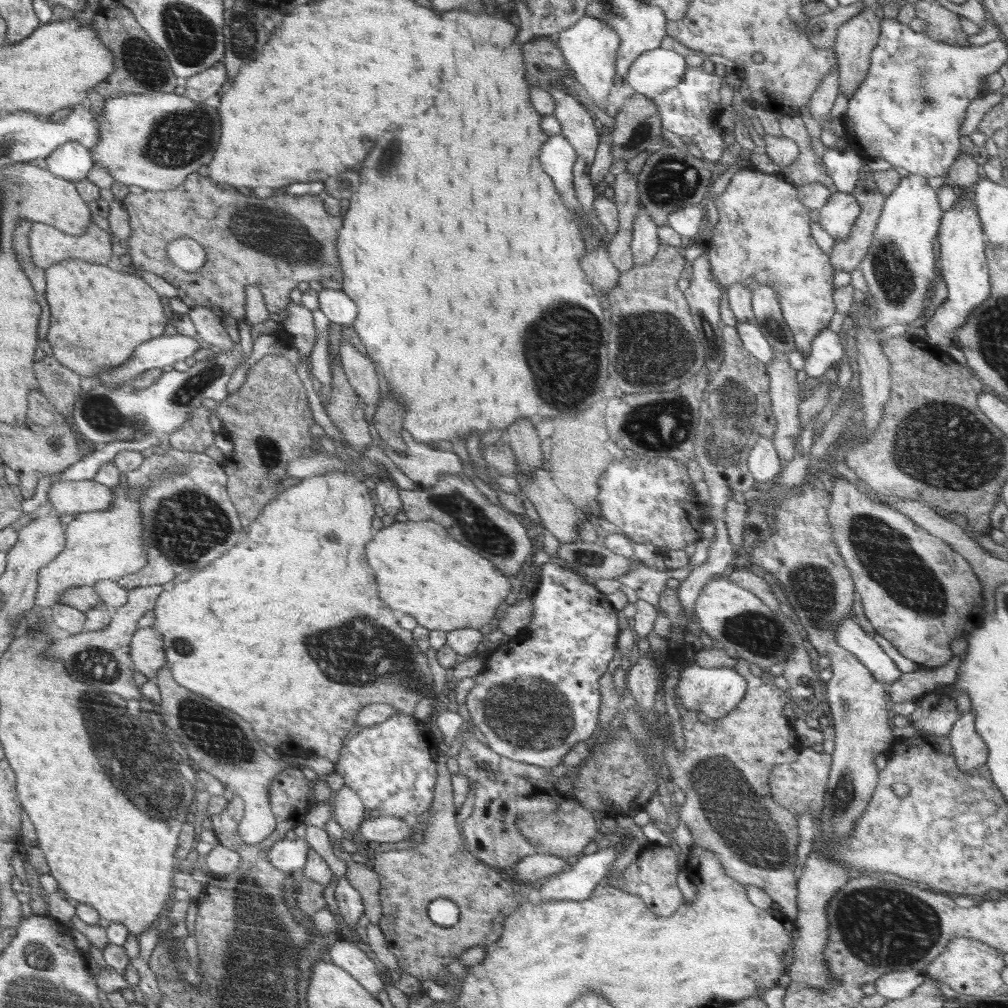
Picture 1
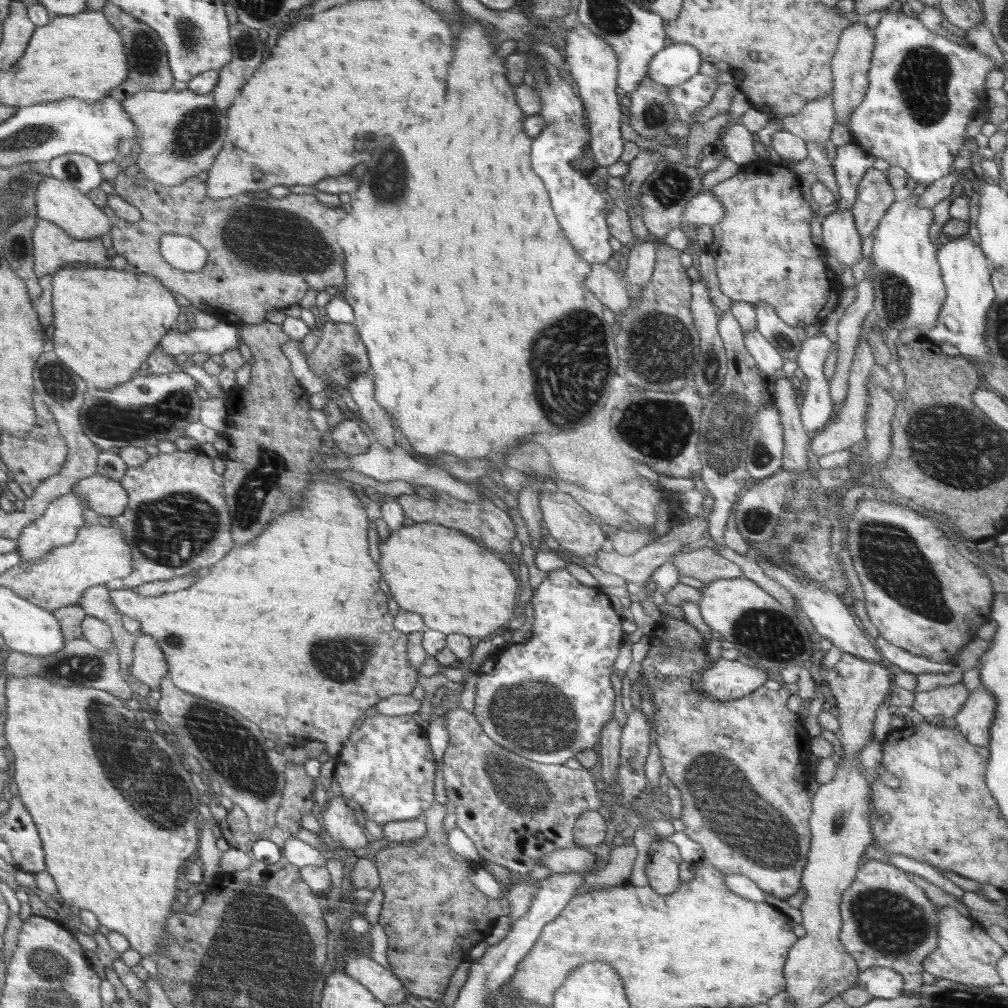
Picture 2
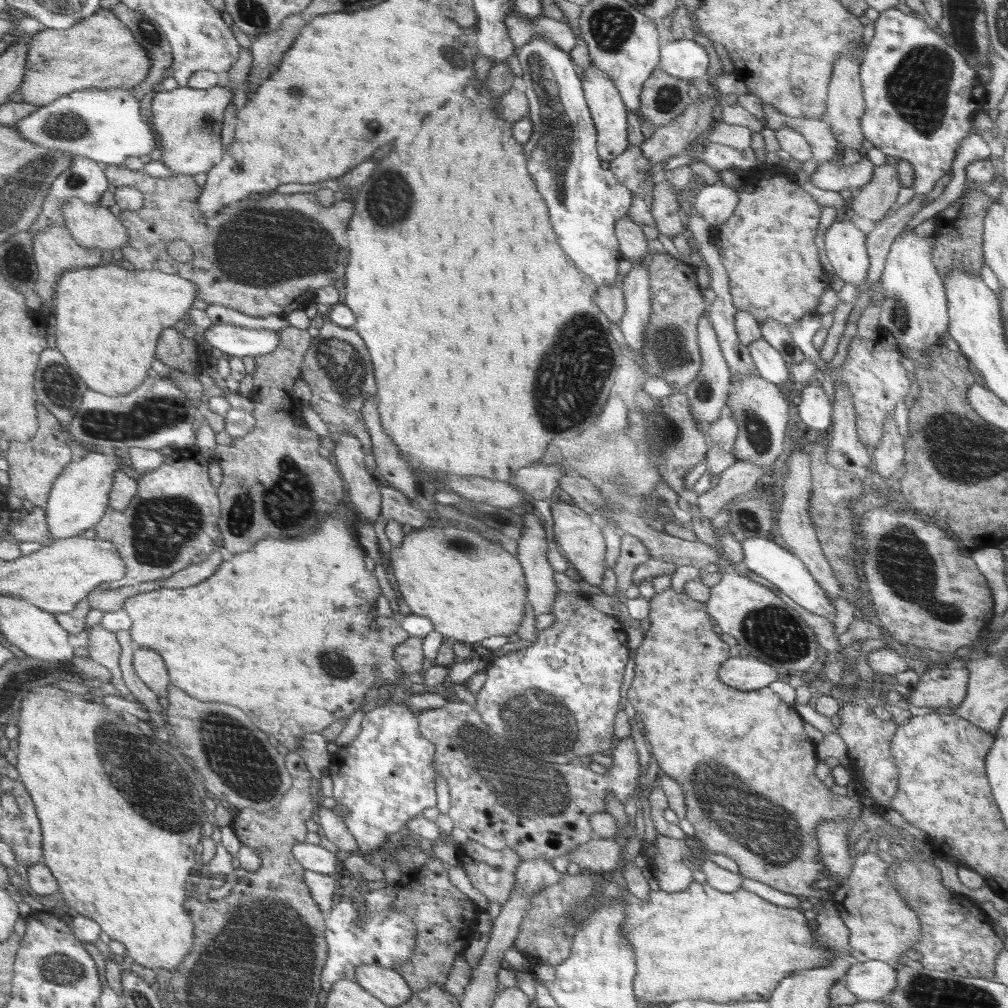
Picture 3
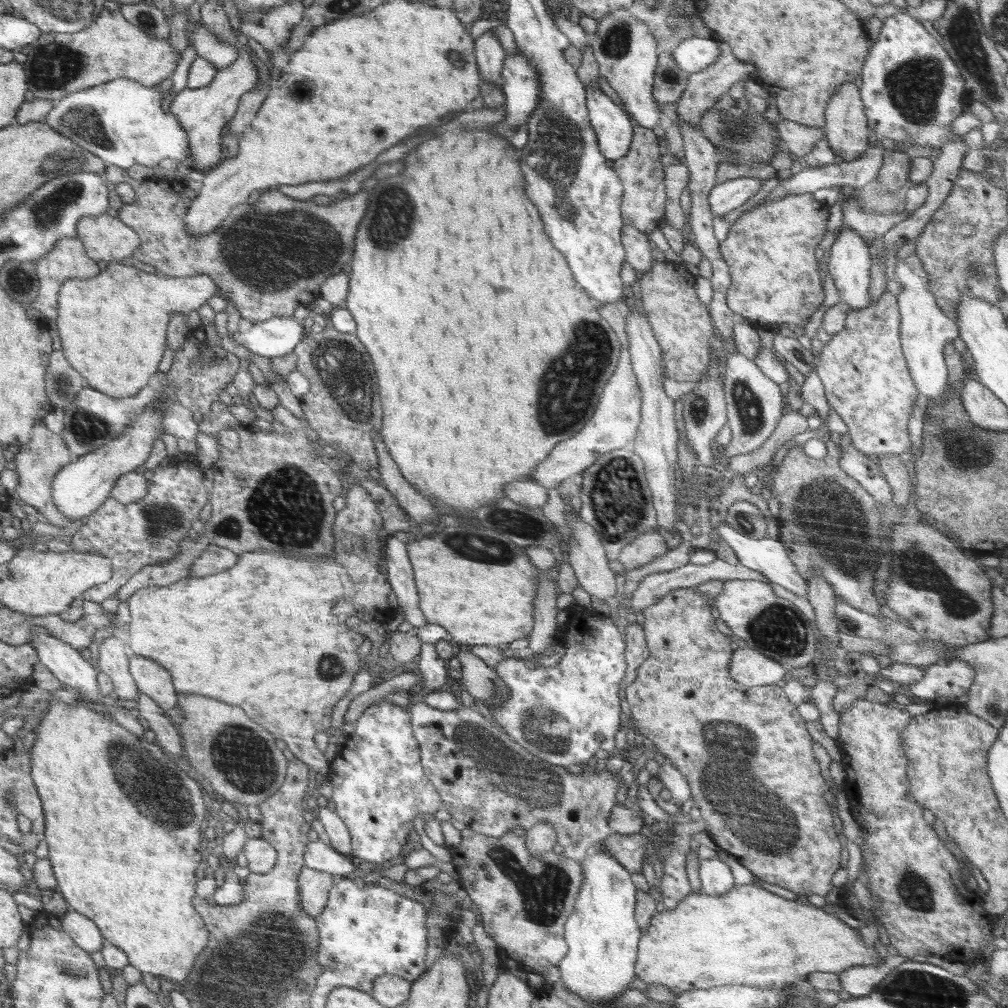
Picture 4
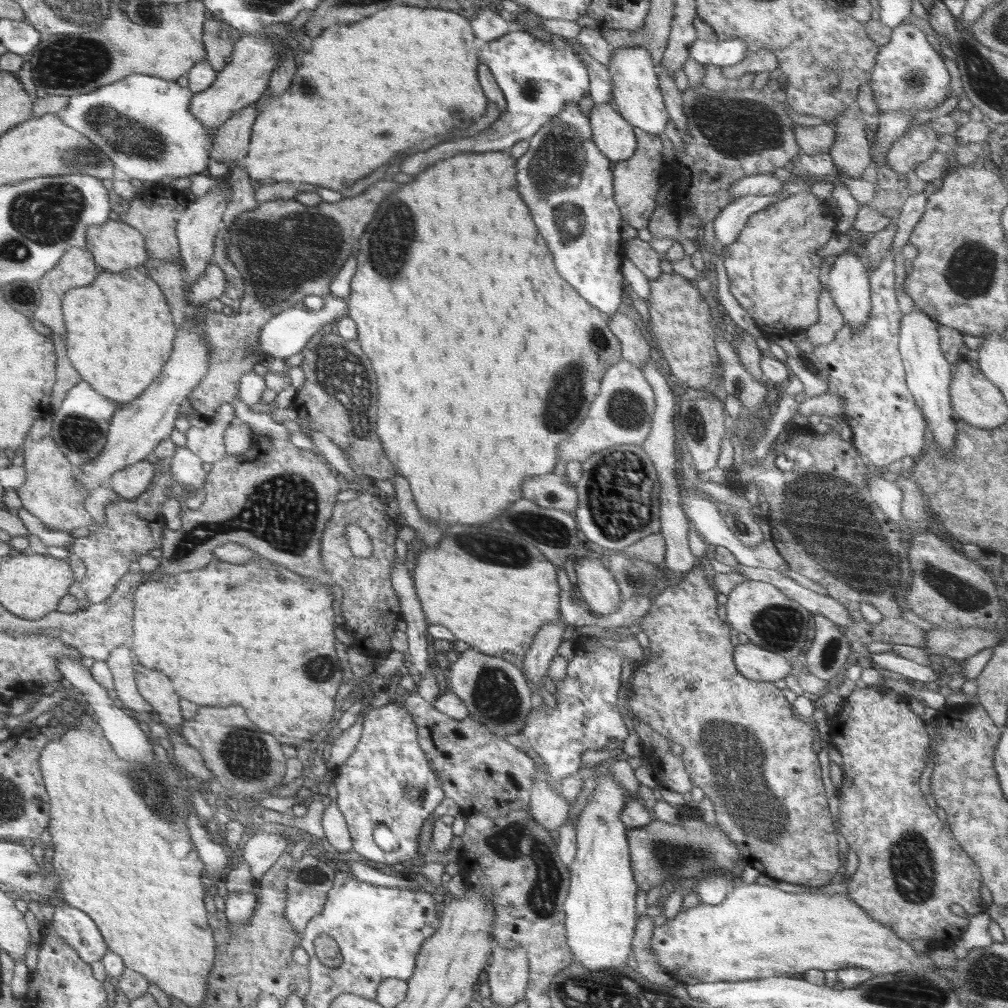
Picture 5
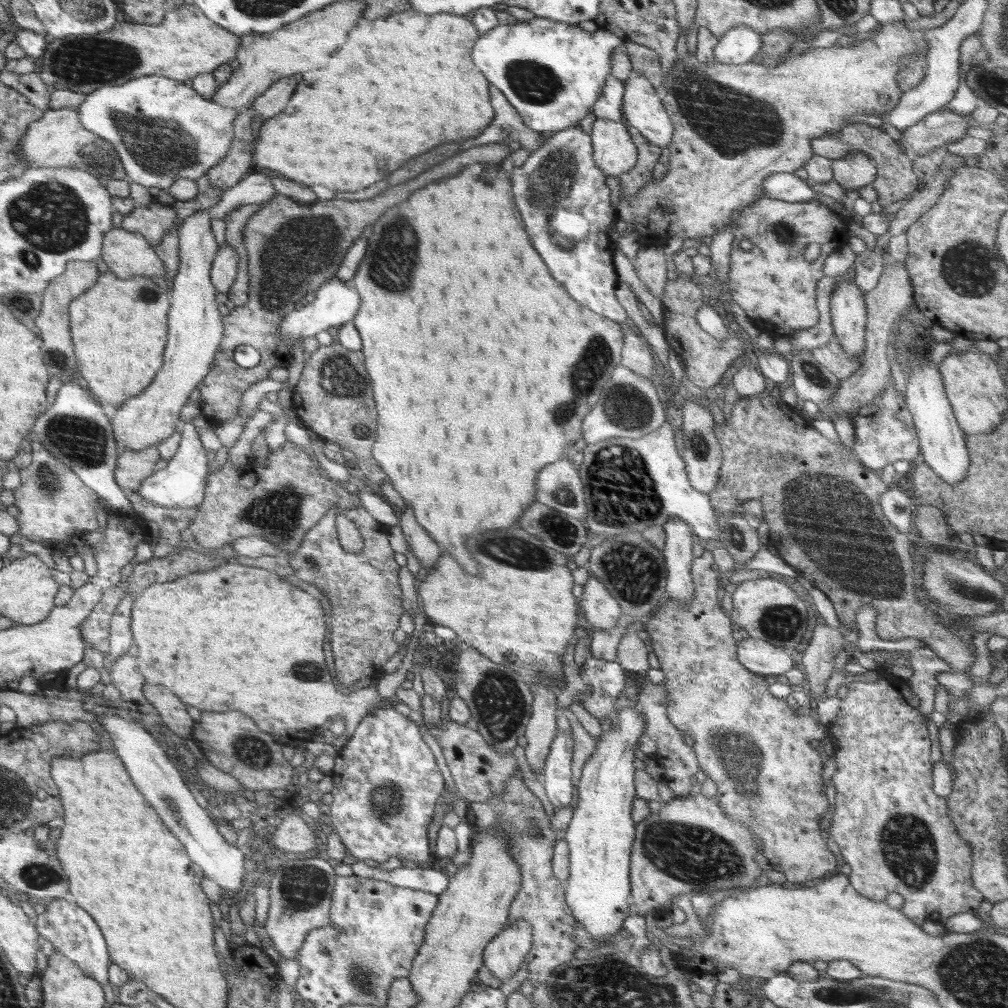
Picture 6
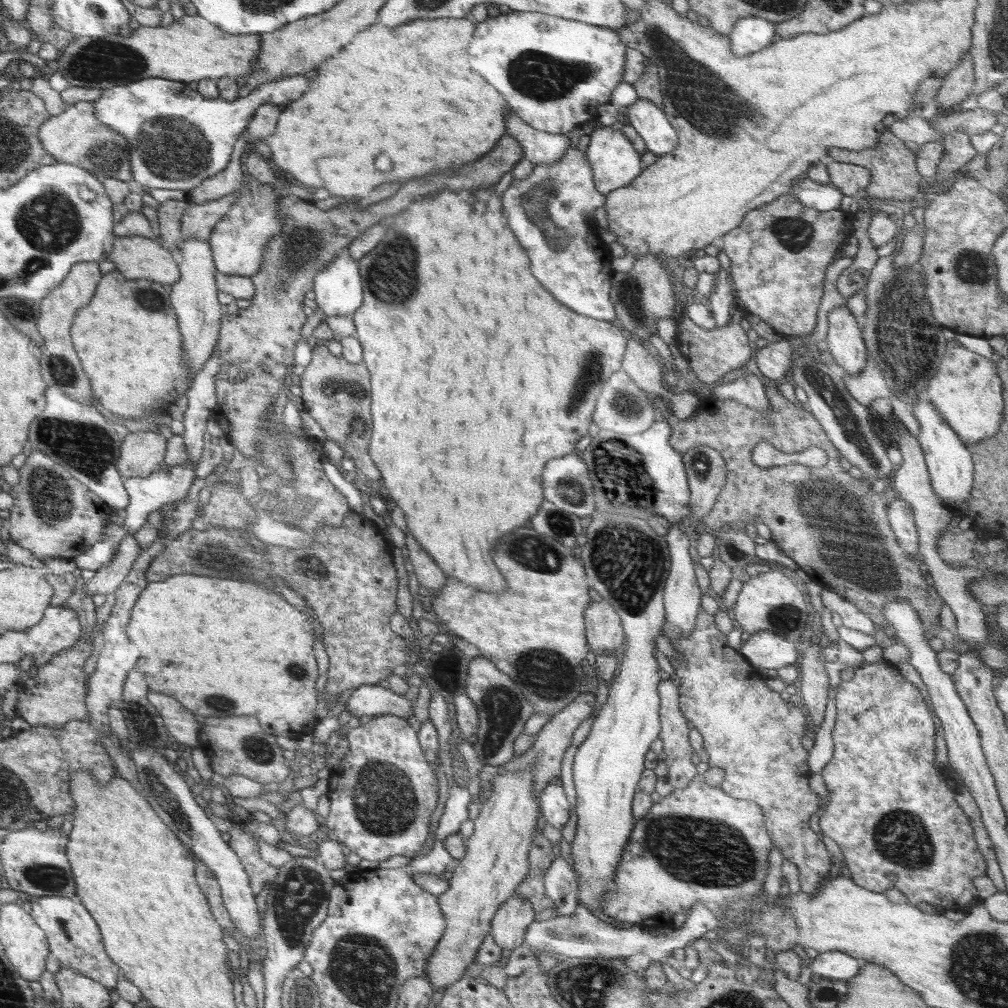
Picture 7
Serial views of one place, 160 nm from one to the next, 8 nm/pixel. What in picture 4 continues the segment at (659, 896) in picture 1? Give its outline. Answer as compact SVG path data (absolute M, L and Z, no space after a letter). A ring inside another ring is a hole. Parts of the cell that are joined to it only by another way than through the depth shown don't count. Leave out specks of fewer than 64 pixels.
M704 818L687 825L678 824L674 826L676 836L669 842L668 856L662 859L664 875L658 881L661 888L662 909L672 910L681 900L684 900L692 892L692 887L686 875L686 854L691 850L690 839L692 834L706 830Z

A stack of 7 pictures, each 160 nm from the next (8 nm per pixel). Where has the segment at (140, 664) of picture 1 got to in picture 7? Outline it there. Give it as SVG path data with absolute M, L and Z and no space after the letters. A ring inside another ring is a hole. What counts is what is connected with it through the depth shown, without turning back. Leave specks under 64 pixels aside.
M160 692L150 693L148 699L161 711L162 718L165 719L170 734L174 735L176 743L183 743L192 748L200 745L200 723L194 718L195 713Z

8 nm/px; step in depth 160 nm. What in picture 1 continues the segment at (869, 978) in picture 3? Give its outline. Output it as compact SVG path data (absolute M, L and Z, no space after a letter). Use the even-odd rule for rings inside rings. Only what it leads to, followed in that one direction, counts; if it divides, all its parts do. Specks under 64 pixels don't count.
M914 969L883 974L872 985L872 990L888 1000L908 998L926 980L926 974Z

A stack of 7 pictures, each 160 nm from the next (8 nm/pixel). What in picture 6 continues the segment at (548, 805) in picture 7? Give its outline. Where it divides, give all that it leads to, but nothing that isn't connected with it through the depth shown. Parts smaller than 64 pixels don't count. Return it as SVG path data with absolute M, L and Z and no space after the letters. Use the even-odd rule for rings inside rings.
M559 732L545 760L542 783L555 810L568 807L572 800L572 747L571 734Z

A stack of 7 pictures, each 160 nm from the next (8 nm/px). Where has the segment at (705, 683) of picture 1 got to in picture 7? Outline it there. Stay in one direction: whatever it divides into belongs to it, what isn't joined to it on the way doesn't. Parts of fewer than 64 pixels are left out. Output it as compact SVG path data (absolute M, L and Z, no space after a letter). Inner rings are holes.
M759 630L741 646L745 659L755 668L778 669L794 665L798 652L793 642L770 630Z

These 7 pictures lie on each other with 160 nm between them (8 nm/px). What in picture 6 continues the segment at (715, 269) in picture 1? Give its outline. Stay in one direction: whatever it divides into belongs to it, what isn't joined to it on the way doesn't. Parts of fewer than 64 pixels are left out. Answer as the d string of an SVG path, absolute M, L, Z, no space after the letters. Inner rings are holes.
M762 198L744 208L739 216L732 217L731 229L734 235L734 247L729 254L728 288L735 302L760 332L772 336L791 336L796 331L816 326L819 321L817 309L816 282L822 278L826 257L848 243L849 220L830 208L816 202L785 202L777 199ZM808 244L820 244L821 253L814 262L804 260L804 250Z

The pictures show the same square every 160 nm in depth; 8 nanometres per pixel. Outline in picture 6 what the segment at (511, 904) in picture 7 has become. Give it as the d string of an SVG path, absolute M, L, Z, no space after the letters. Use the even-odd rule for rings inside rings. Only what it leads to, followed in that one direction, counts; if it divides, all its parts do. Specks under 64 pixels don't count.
M525 920L507 921L503 931L485 950L485 965L500 980L511 978L531 949L532 927Z

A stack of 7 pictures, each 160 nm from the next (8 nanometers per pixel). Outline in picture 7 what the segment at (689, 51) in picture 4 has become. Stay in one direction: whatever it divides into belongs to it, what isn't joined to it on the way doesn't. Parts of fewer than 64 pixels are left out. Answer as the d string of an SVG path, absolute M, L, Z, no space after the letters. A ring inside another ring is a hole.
M750 16L741 18L727 35L730 48L738 56L746 56L766 48L774 40L776 23L765 18Z

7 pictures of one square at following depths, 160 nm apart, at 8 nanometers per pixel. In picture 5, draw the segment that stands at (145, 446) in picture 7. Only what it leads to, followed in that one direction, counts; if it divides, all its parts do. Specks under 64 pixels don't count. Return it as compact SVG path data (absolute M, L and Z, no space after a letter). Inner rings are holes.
M144 459L114 473L109 478L109 484L111 489L124 499L132 500L140 497L142 490L146 490L146 486L151 484L152 476L154 476L154 466Z

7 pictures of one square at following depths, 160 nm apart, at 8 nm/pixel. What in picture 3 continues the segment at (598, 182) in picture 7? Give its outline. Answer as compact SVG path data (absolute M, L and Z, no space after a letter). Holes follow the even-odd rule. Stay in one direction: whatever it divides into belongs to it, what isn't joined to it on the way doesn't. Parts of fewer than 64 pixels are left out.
M593 63L586 70L581 69L579 72L582 75L581 82L584 99L593 118L593 124L598 132L597 153L602 161L611 161L629 148L628 124L626 121L626 118L628 118L626 114L627 109L619 96L618 90L616 90L616 86L614 86L614 82L602 70L598 70Z

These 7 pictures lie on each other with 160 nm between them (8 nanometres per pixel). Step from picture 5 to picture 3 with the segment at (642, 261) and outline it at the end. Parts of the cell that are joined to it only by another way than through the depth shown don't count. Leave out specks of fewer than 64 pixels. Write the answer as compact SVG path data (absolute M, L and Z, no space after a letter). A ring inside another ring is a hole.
M628 217L620 218L615 222L615 235L619 240L619 251L622 258L633 264L636 263L636 260L642 259L650 248L642 227Z

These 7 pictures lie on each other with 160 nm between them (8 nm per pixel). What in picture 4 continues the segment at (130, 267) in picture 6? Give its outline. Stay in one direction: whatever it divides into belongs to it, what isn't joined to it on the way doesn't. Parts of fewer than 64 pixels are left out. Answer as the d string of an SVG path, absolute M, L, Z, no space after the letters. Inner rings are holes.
M108 214L98 217L82 217L77 225L76 237L85 245L90 258L102 261L106 266L116 262L128 262L141 244L141 237L133 227L123 223L118 217L111 217Z

